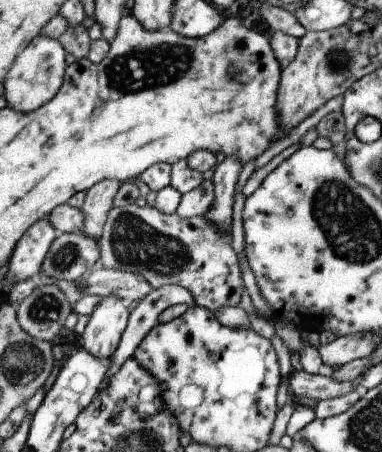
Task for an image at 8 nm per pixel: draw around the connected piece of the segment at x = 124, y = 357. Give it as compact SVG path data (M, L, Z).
M163 285L163 287L152 289L149 295L140 300L129 315L129 323L127 323L127 329L125 329L126 334L123 335L122 342L112 357L113 364L102 389L106 388L113 375L116 375L121 367L130 358L134 357L135 351L145 340L145 337L157 325L160 325L159 315L167 307L182 303L189 304L191 301L195 303L191 291L175 285Z

